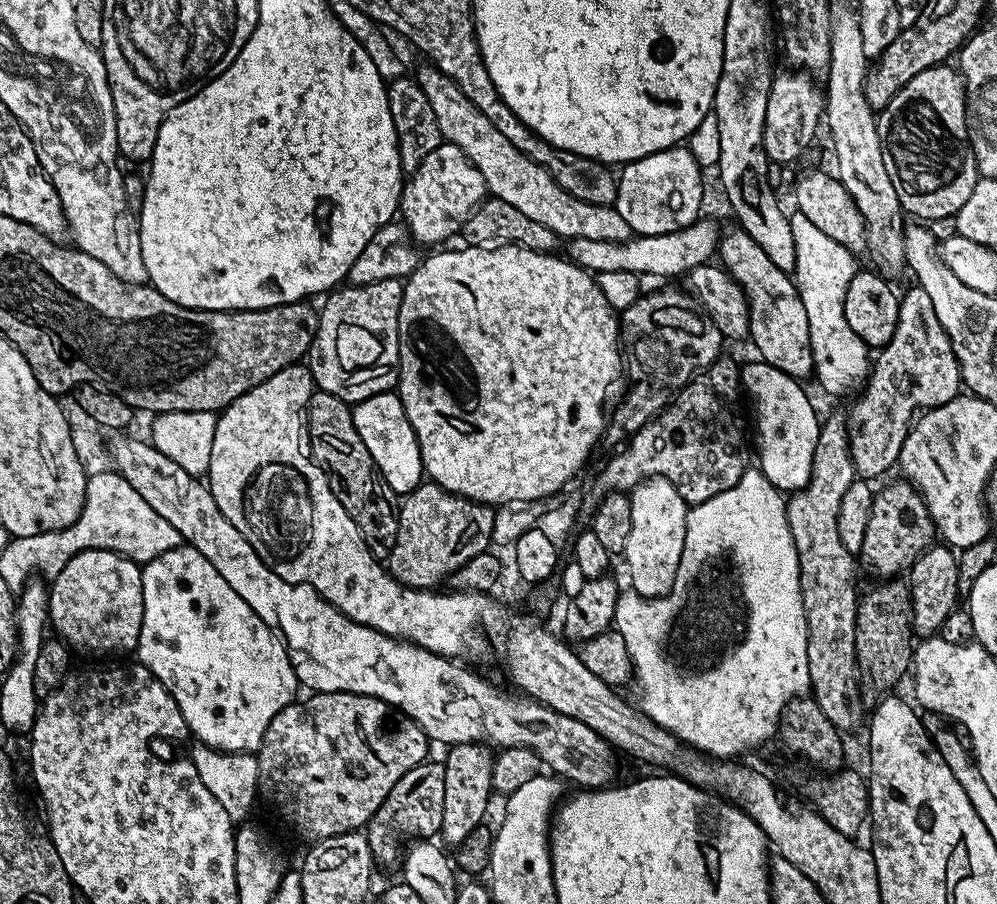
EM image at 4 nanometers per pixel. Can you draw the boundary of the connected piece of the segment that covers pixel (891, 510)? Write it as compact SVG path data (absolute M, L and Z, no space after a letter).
M907 482L899 483L888 484L873 495L870 522L866 522L866 538L859 555L876 578L896 578L907 573L917 556L934 544L934 525L919 491Z

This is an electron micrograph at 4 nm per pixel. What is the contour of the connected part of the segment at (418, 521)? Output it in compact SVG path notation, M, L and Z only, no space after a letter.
M421 482L403 500L398 508L398 538L386 558L386 567L404 587L439 589L443 585L440 583L443 580L445 583L459 568L466 566L470 558L489 551L496 513L493 505L455 496L431 482Z

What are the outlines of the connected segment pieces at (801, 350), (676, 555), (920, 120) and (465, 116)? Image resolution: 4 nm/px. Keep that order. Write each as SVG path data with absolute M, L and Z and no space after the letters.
M736 226L733 232L725 231L720 238L718 260L723 269L736 280L748 299L748 336L760 351L759 359L786 374L797 378L811 377L812 351L810 350L810 322L806 322L806 306L802 306L795 279L778 270L766 255L766 250L750 238L744 229Z
M652 476L643 480L631 493L630 538L622 559L628 563L628 576L632 579L631 591L645 598L665 596L674 586L678 562L682 562L682 546L686 542L686 518L689 505L666 478Z
M947 63L935 64L922 70L922 74L914 74L882 110L883 119L888 119L888 129L885 127L882 132L886 174L894 182L901 209L924 222L955 216L970 198L978 179L968 138L964 77L955 67L948 67Z
M425 66L414 73L414 79L419 84L422 94L434 106L434 118L438 118L438 130L447 143L458 146L468 161L482 174L484 187L495 199L510 202L526 218L534 218L534 222L542 222L554 234L561 238L594 238L597 242L626 242L632 239L634 233L630 226L618 214L616 207L610 204L591 204L582 202L582 198L574 198L574 194L566 194L558 182L538 162L534 162L522 154L498 131L498 126L462 94L462 90L446 74L437 68Z

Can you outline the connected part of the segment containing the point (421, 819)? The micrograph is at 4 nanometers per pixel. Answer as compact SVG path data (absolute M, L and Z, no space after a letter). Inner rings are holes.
M425 762L414 766L414 770L406 770L398 782L394 782L394 790L382 802L382 806L372 815L366 825L366 835L370 842L372 859L377 865L392 864L401 859L400 836L411 838L432 838L442 826L442 810L446 806L446 782L444 781L443 763Z

